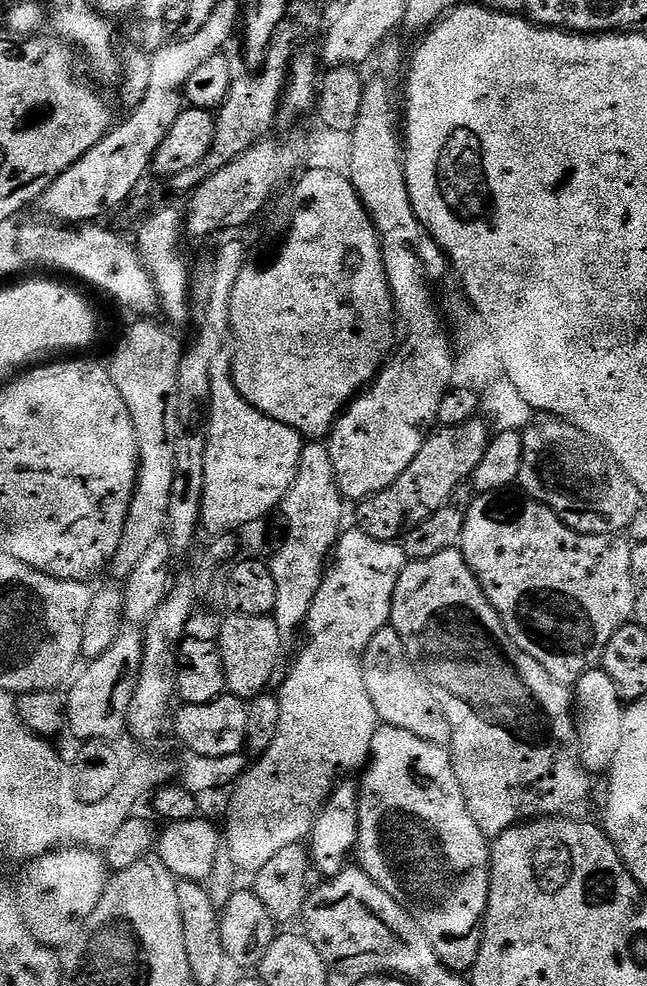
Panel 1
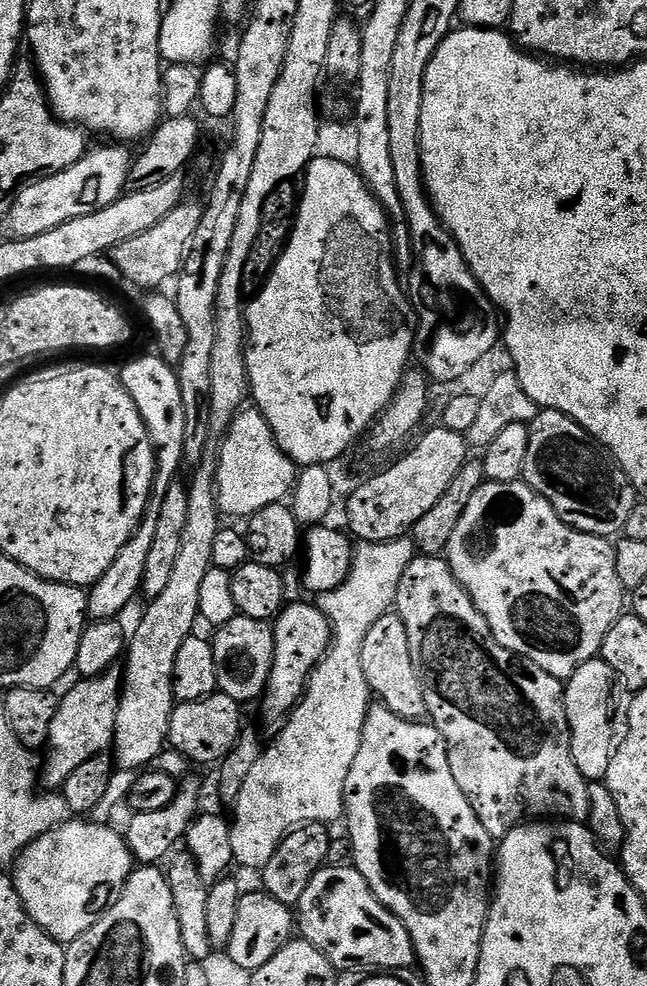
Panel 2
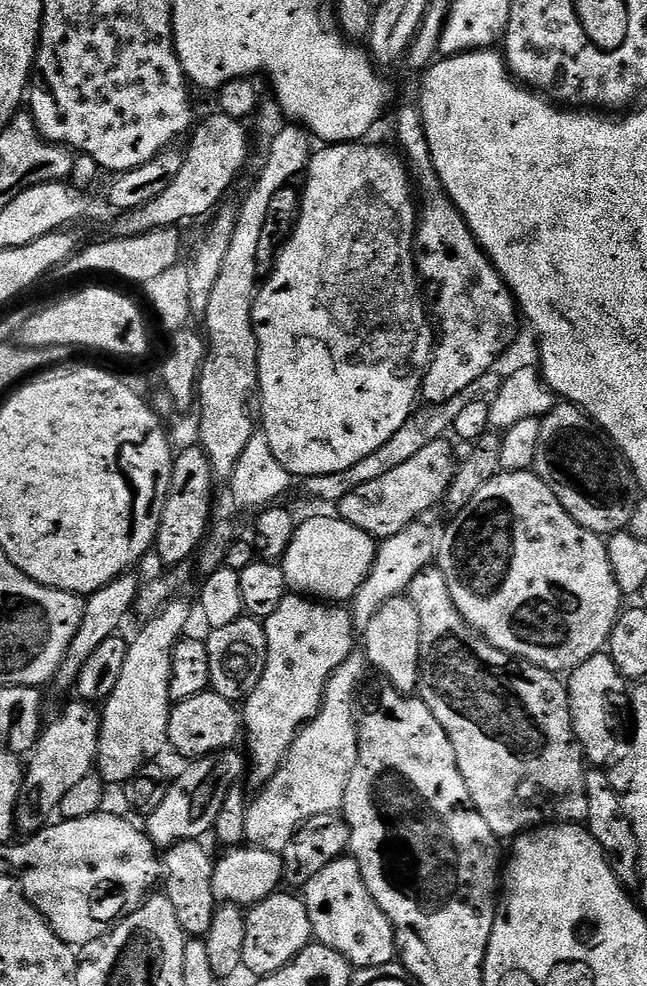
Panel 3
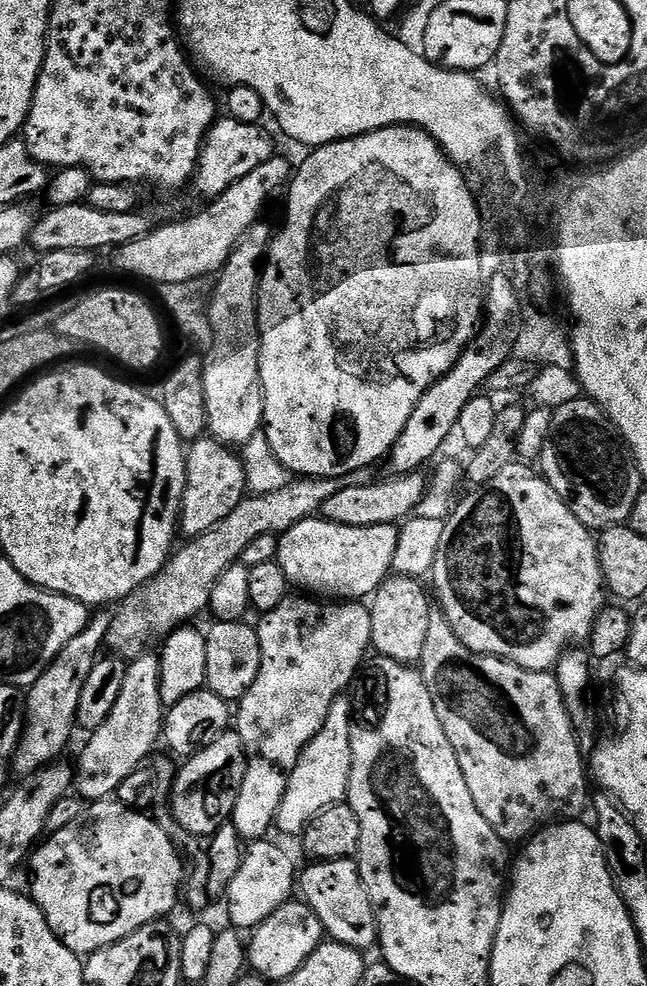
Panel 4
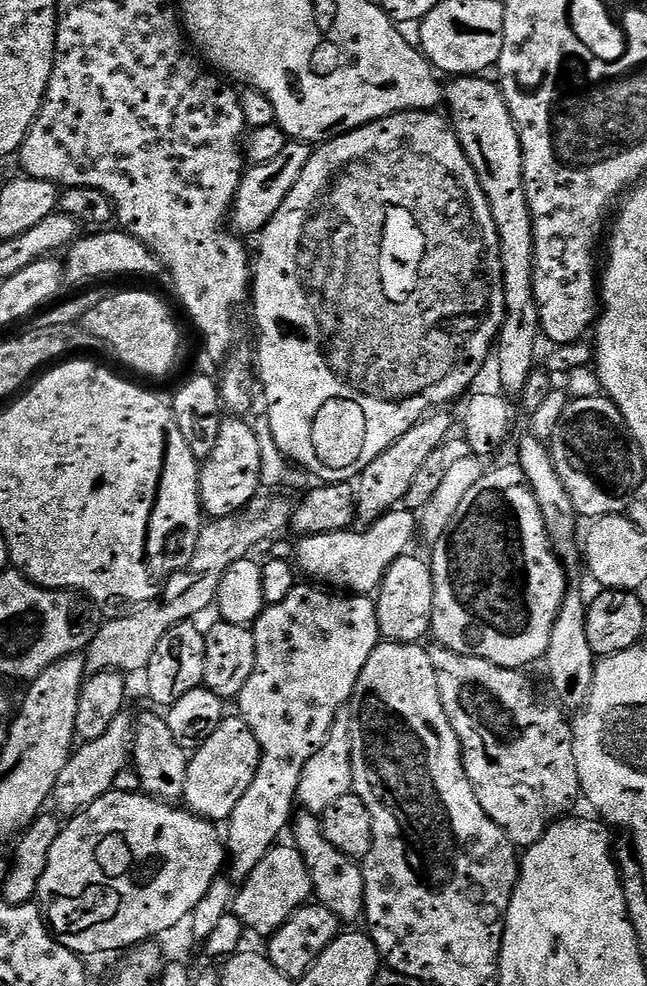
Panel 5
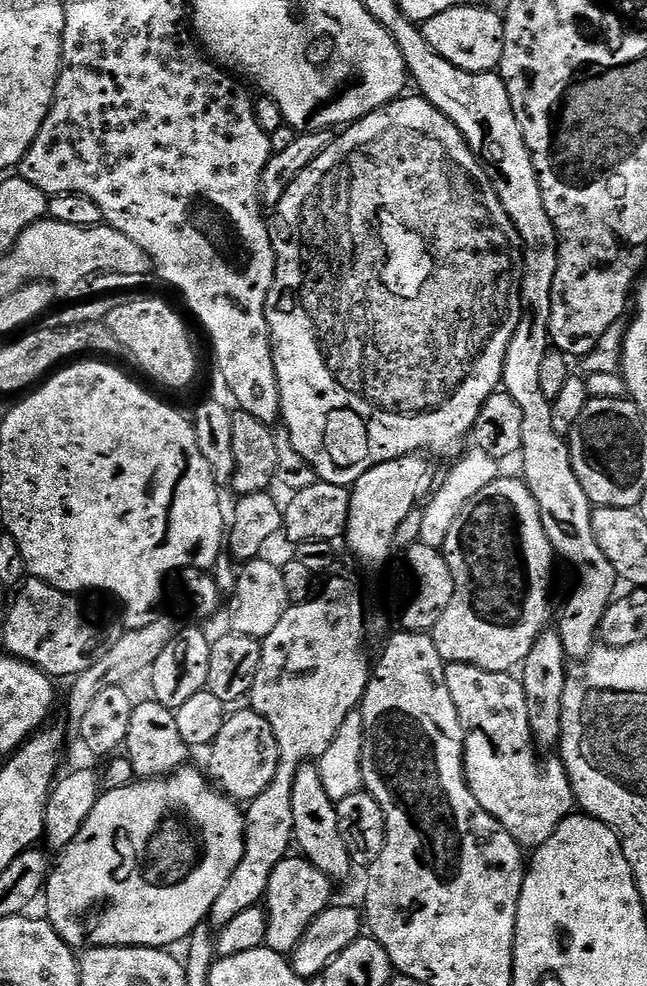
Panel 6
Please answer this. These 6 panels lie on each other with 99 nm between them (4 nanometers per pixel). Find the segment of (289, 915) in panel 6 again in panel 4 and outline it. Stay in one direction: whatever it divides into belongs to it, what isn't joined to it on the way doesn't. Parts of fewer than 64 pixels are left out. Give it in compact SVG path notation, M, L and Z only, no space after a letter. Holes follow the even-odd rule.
M271 839L254 840L247 845L242 866L228 886L228 916L232 919L231 927L236 930L251 930L278 910L278 906L293 899L294 889L298 884L298 868L292 865L288 852L271 844Z

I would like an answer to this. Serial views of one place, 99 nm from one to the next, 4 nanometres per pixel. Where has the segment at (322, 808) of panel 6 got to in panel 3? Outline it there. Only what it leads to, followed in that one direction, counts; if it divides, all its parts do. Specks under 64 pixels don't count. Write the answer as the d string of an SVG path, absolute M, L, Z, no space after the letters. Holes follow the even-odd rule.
M341 858L330 862L330 866L326 866L326 870L318 870L318 874L314 874L314 878L310 878L310 882L304 885L302 899L310 914L313 937L319 943L330 946L330 950L342 954L353 969L380 968L383 964L397 959L396 930L386 918L386 914L382 914L382 910L374 902L370 890L366 890L366 882L358 870L355 860Z

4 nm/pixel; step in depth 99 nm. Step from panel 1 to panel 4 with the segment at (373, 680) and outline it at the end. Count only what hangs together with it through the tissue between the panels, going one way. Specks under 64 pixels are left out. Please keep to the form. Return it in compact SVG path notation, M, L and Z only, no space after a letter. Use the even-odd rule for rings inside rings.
M392 574L371 597L372 648L379 655L394 658L403 664L415 665L419 661L434 611L433 605L428 605L428 596L420 583L415 576Z

